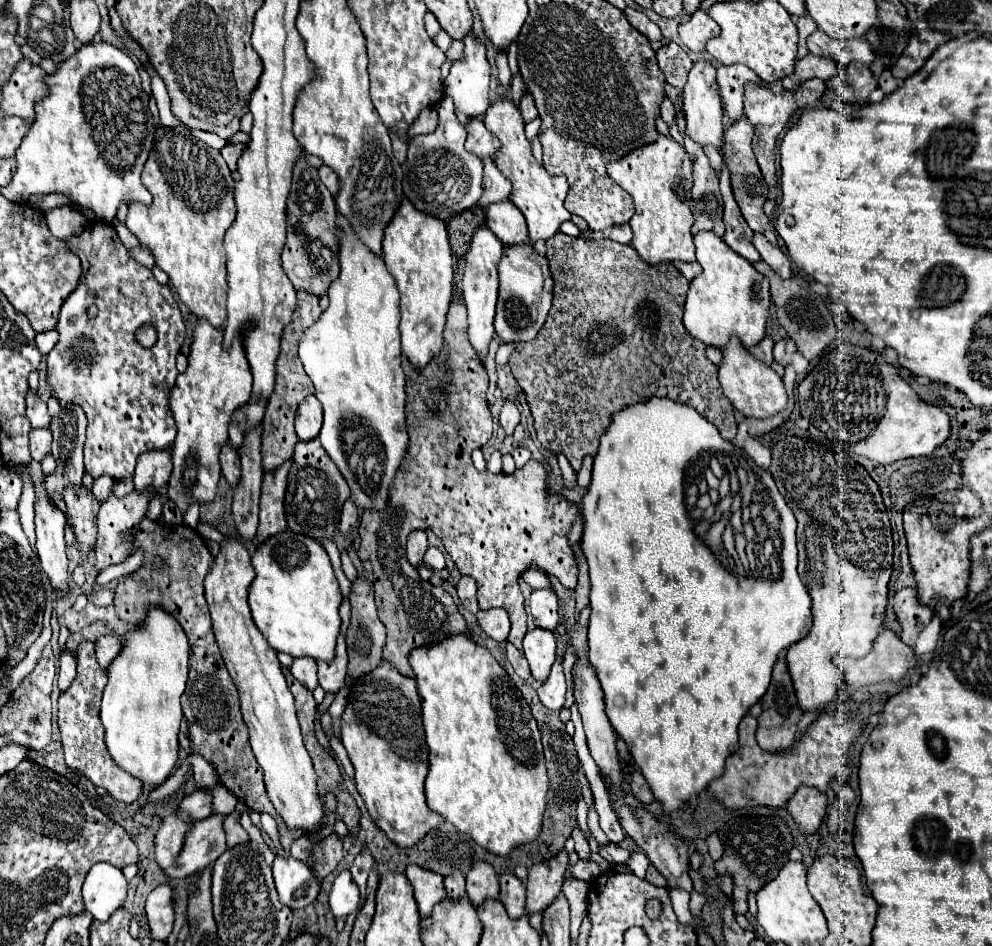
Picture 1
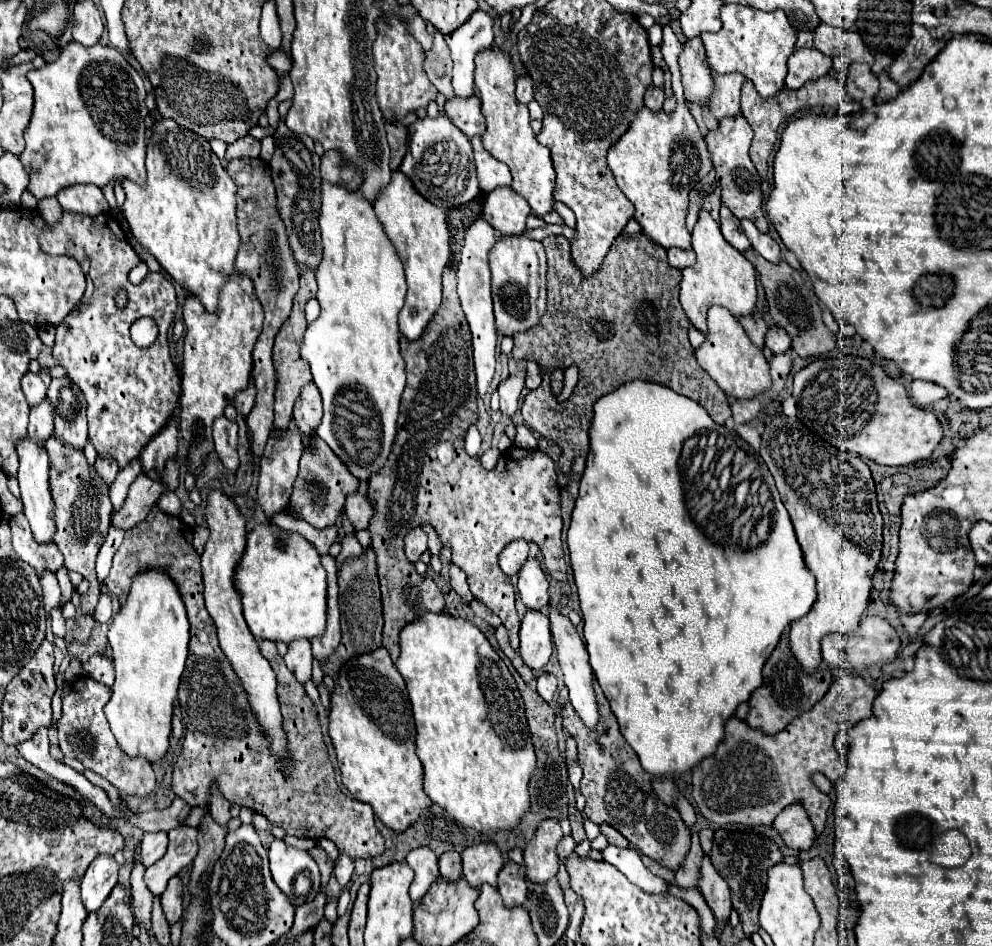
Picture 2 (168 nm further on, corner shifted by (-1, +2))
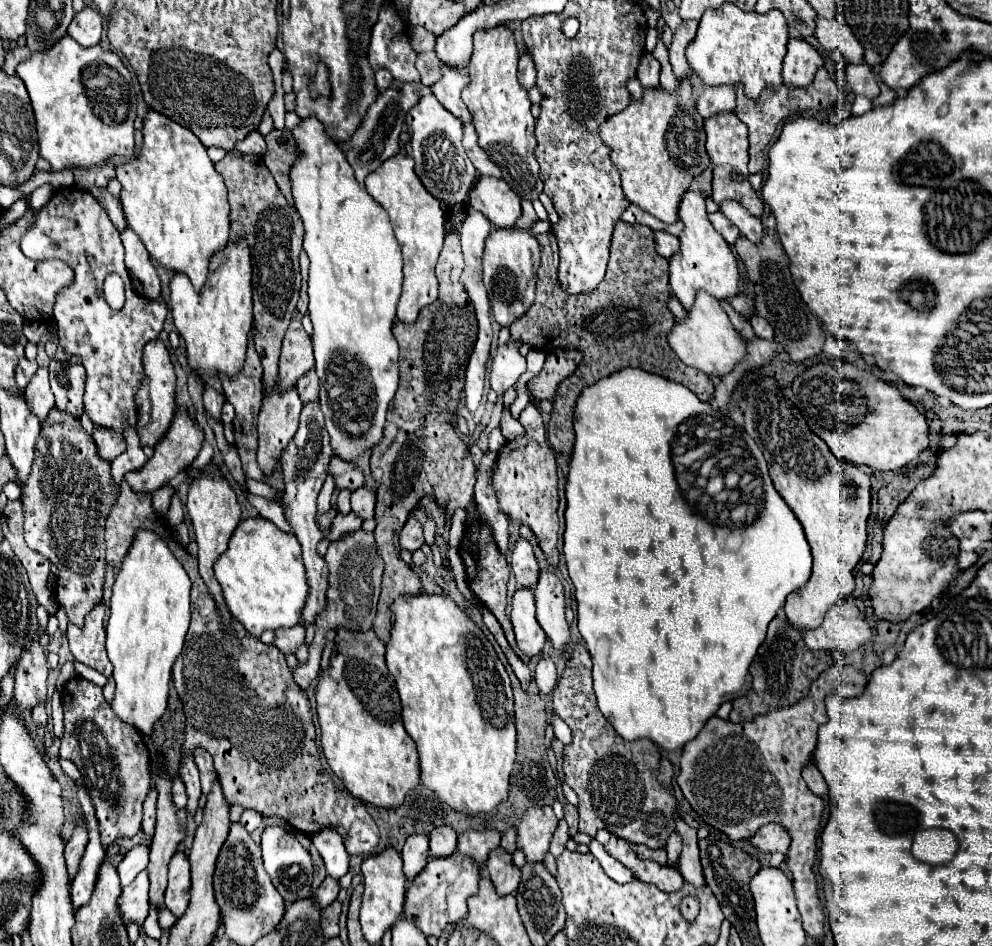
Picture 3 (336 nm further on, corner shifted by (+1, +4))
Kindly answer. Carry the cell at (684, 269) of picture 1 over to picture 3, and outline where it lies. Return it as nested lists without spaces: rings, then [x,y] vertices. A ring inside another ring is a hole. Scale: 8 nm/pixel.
[[[664,230],[654,232],[654,242],[656,242],[656,252],[664,258],[670,258],[672,254],[678,252],[678,238]]]

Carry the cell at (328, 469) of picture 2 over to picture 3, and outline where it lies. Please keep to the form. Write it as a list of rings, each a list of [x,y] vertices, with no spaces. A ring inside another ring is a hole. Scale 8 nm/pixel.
[[[338,456],[332,458],[328,472],[336,478],[336,486],[348,488],[348,490],[356,490],[360,486],[364,486],[364,472],[356,466],[356,464],[344,464],[344,460],[340,460]]]

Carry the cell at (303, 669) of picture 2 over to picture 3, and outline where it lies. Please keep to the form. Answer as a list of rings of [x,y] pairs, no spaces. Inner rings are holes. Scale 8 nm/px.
[[[292,626],[292,628],[278,628],[274,632],[274,646],[282,652],[282,654],[294,654],[298,650],[300,644],[304,644],[304,628],[302,626]]]

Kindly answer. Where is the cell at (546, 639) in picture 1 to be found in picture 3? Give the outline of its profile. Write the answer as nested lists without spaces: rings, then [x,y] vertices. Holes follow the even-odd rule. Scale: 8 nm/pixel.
[[[518,588],[512,596],[510,620],[514,626],[518,648],[528,656],[540,654],[544,648],[544,642],[546,642],[546,634],[540,628],[534,612],[536,612],[536,608],[534,608],[534,600],[532,600],[532,590]]]

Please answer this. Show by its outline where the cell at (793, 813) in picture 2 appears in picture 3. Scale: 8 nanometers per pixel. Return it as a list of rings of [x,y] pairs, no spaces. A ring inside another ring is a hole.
[[[766,824],[750,838],[750,844],[760,852],[768,852],[768,854],[782,852],[782,854],[786,854],[788,846],[790,846],[790,836],[780,824]]]

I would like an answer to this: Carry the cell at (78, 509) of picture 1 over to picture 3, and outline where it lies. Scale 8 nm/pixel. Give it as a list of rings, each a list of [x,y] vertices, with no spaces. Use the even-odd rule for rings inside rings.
[[[52,408],[48,420],[42,422],[40,442],[36,444],[36,460],[32,462],[32,472],[28,474],[28,482],[24,482],[20,496],[24,510],[24,540],[34,552],[42,552],[44,558],[52,560],[52,564],[60,568],[60,572],[56,572],[54,596],[56,602],[66,610],[70,624],[80,628],[84,626],[86,614],[102,602],[102,586],[106,576],[104,522],[118,494],[118,486],[110,474],[110,462],[104,462],[100,456],[96,456],[96,444],[92,436],[84,432],[80,420],[68,416],[68,412]]]

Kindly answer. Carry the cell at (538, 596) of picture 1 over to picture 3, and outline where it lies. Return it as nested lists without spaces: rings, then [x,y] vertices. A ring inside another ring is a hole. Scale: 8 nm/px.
[[[518,538],[510,556],[510,568],[516,576],[518,588],[534,588],[538,580],[538,562],[534,550],[526,538]]]

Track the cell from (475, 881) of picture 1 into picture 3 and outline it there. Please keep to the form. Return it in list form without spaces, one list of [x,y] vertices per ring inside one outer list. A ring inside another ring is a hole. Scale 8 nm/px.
[[[466,830],[458,836],[456,850],[476,860],[480,866],[484,866],[488,852],[500,846],[500,832],[498,830]]]

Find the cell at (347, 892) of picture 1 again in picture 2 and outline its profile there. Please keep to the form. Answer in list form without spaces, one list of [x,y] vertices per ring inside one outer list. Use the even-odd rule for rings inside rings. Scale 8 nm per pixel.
[[[340,854],[338,860],[336,860],[336,866],[334,866],[334,876],[338,880],[338,884],[342,888],[346,888],[352,880],[352,872],[354,872],[354,864],[352,860],[346,856],[346,854]]]

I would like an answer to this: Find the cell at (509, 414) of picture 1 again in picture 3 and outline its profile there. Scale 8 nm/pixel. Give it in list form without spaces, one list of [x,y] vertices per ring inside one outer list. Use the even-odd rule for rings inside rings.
[[[512,342],[498,346],[496,356],[492,358],[492,368],[490,368],[492,390],[496,390],[496,394],[502,396],[508,388],[514,386],[514,382],[524,372],[526,372],[526,360],[518,352],[518,346]]]

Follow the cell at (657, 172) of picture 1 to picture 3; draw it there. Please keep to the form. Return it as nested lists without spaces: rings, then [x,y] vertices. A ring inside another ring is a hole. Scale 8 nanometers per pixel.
[[[690,76],[678,82],[676,92],[646,88],[642,100],[630,100],[628,108],[600,124],[600,136],[612,148],[610,158],[620,170],[626,198],[666,224],[676,222],[682,194],[692,178],[710,166],[704,148],[704,118],[696,112]]]

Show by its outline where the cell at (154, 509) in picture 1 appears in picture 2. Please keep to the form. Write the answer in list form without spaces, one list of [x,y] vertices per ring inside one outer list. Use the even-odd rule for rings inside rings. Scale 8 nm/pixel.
[[[164,492],[164,494],[160,496],[160,500],[158,500],[158,508],[160,508],[162,512],[168,512],[168,514],[178,516],[182,504],[180,504],[180,500],[178,500],[178,496],[176,496],[174,492]]]

